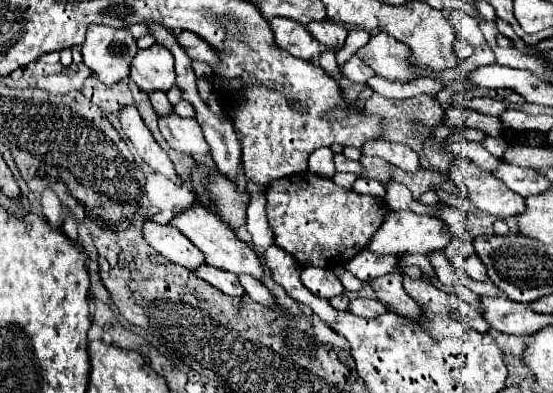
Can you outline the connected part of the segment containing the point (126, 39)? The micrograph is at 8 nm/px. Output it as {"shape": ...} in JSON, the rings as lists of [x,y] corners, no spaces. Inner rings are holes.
{"shape":[[[90,25],[82,45],[86,67],[90,67],[106,85],[128,77],[128,65],[136,53],[138,45],[130,31],[110,29],[104,25]]]}

